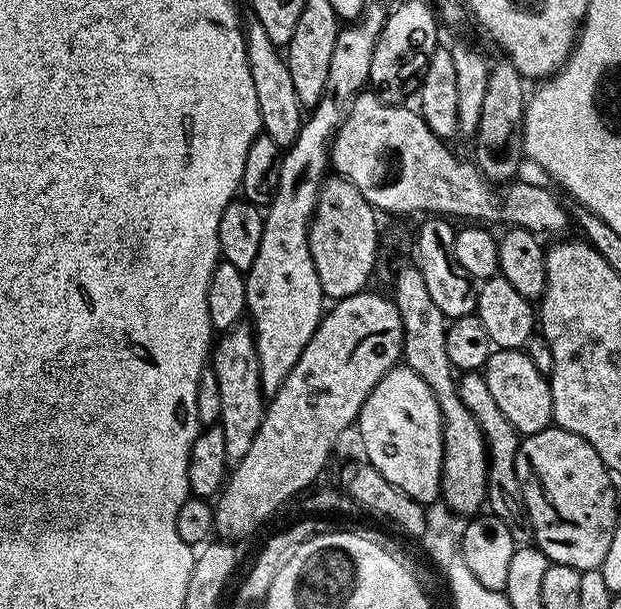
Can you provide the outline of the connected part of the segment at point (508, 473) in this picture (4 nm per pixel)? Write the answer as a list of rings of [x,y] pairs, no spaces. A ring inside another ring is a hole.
[[[467,372],[458,379],[461,404],[473,412],[473,420],[481,424],[483,439],[487,445],[487,500],[486,505],[490,513],[495,514],[505,524],[509,524],[509,533],[517,544],[527,544],[534,539],[533,524],[527,511],[527,505],[523,499],[523,489],[519,483],[519,471],[521,469],[521,435],[519,431],[509,424],[509,416],[501,412],[501,408],[493,400],[489,393],[489,384],[485,384],[482,373]]]

